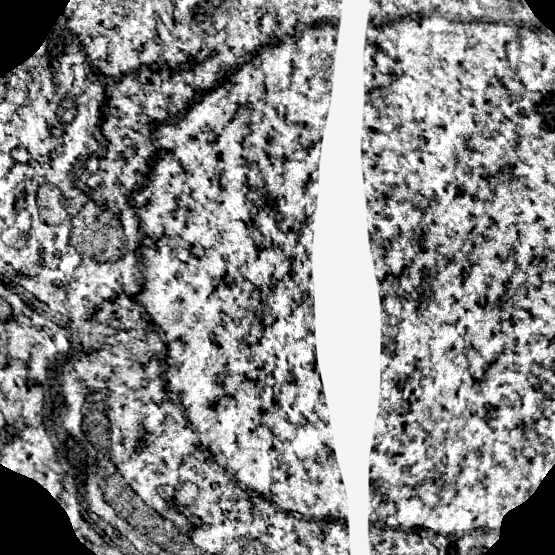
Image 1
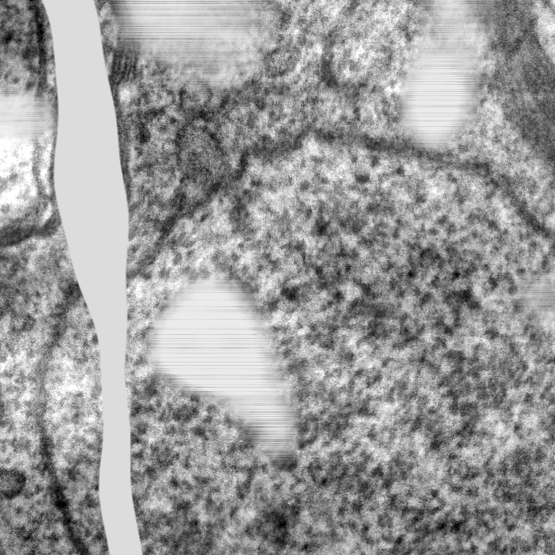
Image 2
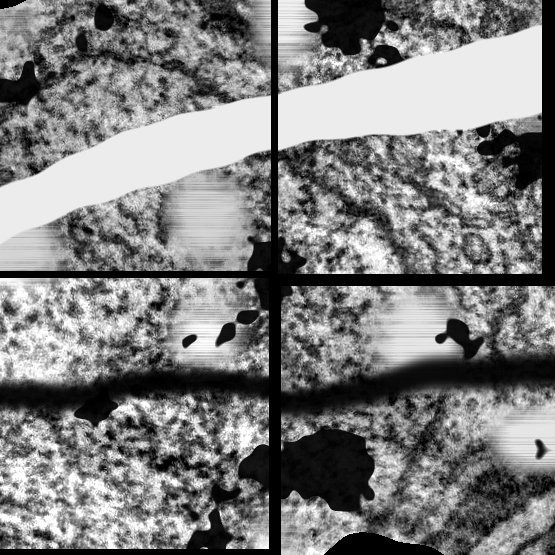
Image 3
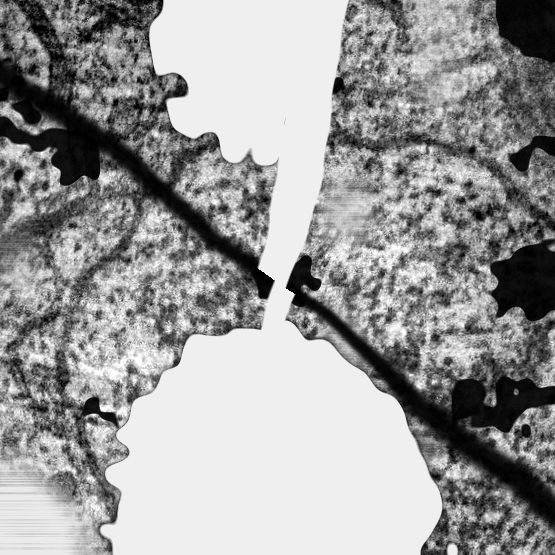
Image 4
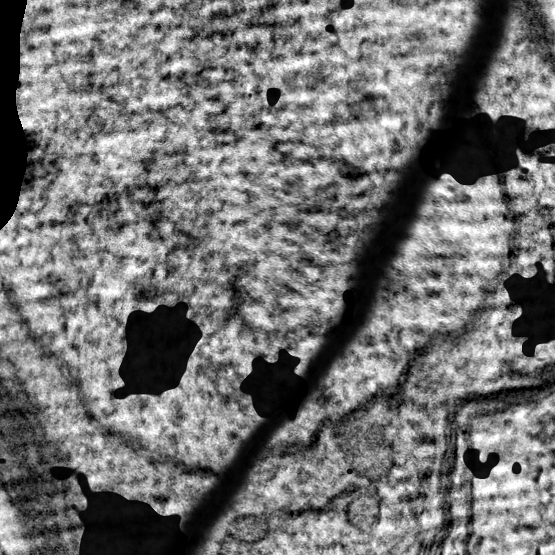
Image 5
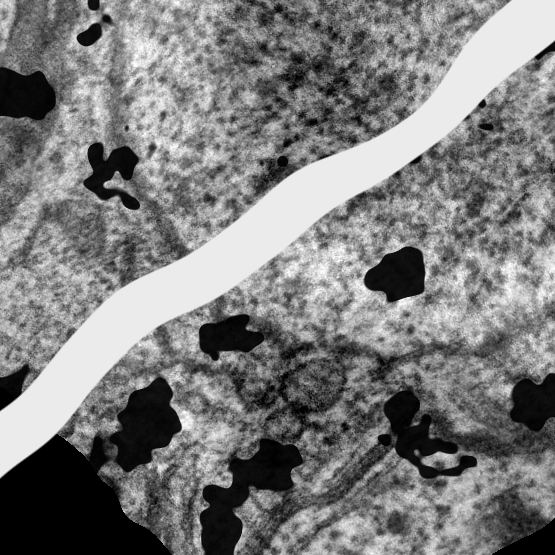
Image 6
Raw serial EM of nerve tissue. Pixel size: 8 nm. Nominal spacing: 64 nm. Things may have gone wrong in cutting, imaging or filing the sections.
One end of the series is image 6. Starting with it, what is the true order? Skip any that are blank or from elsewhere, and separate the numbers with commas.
6, 1, 2, 5, 4, 3

